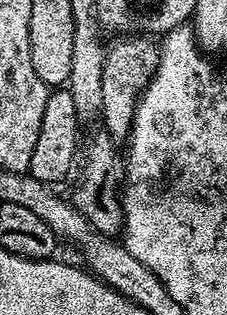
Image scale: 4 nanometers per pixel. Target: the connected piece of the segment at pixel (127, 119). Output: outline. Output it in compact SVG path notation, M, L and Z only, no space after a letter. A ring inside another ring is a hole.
M121 35L116 38L113 46L105 49L103 63L103 107L100 120L103 122L104 132L121 143L129 136L133 129L133 116L137 110L137 102L141 94L149 85L149 80L155 75L159 67L159 45L156 40L145 35Z

